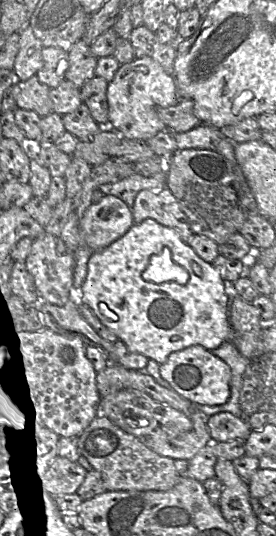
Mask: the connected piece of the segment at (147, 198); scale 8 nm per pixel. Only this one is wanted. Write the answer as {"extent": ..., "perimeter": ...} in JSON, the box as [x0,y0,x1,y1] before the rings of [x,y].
{"extent":[131,187,193,243],"perimeter":[[[167,187],[157,191],[139,192],[131,210],[134,224],[152,219],[175,230],[185,243],[188,243],[193,235],[186,215]]]}

